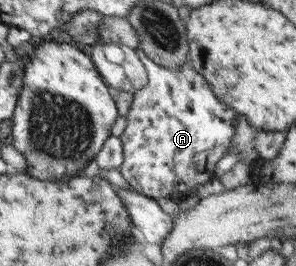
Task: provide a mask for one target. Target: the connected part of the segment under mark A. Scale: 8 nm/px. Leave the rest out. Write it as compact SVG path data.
M136 48L136 55L140 60L140 63L145 69L147 80L144 86L133 93L133 100L126 112L124 118L126 120L126 127L122 132L122 135L118 137L120 143L122 143L122 164L120 164L119 172L126 182L132 187L134 192L140 195L150 197L152 199L167 198L171 200L180 200L190 196L196 196L197 186L204 184L210 178L214 178L215 164L218 160L224 156L224 151L228 151L228 145L230 145L230 137L232 137L234 126L236 125L236 112L230 110L226 104L220 103L216 96L212 95L209 85L203 80L200 74L197 74L188 64L184 64L178 71L167 70L161 68L151 62L140 50Z

